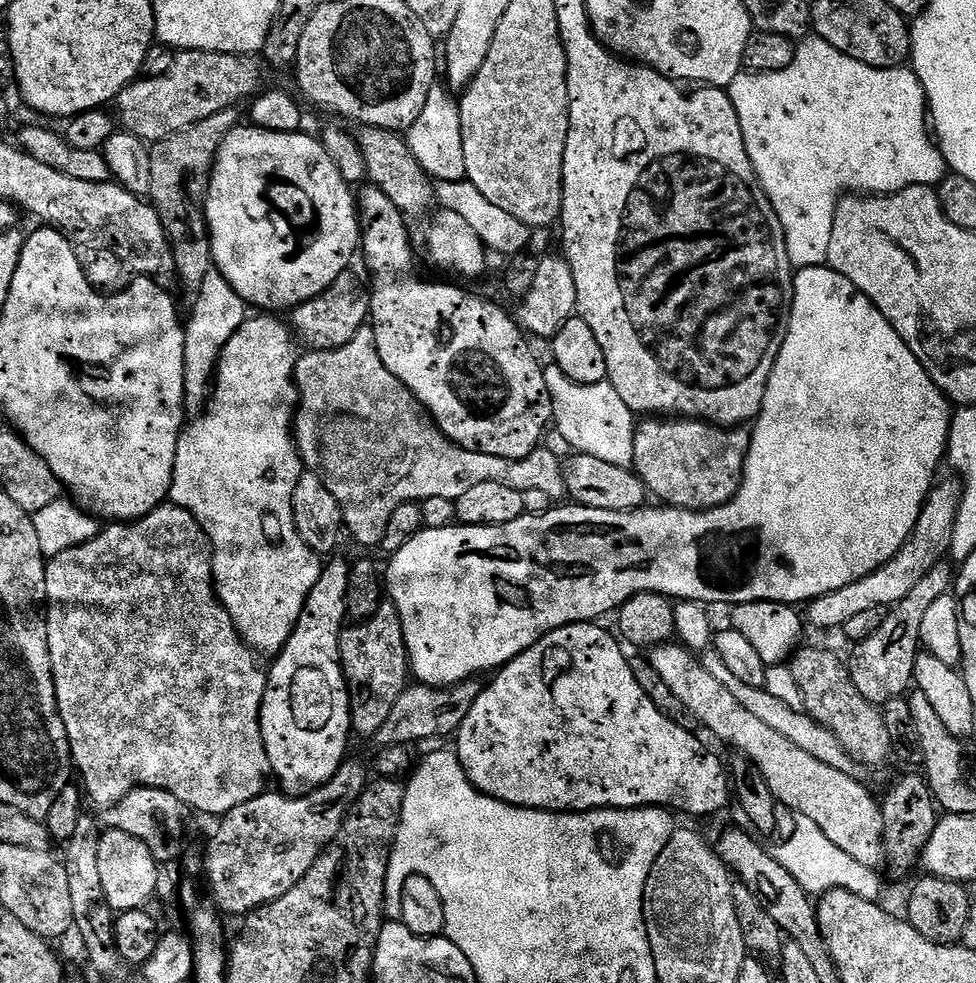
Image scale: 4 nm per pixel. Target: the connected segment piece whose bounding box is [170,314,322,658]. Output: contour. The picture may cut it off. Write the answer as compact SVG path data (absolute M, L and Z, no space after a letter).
M272 314L253 315L244 321L244 325L234 334L234 338L230 338L230 342L226 342L220 355L220 366L216 369L212 395L208 407L204 409L204 415L195 417L180 433L178 450L174 458L174 474L172 475L172 491L170 493L171 503L186 509L190 514L194 514L194 518L210 538L212 543L212 578L216 582L216 592L220 596L220 601L226 606L226 610L230 614L234 626L239 630L240 636L244 639L244 643L254 650L259 650L265 657L268 655L268 658L275 657L286 646L286 642L292 631L295 630L298 618L306 606L306 598L310 594L310 590L314 590L314 582L318 582L322 567L321 557L312 552L310 546L306 546L302 542L296 529L296 519L292 509L294 490L302 475L302 461L294 439L294 421L300 402L300 396L296 393L296 364L298 361L296 344L298 345L298 340L293 329L285 321L284 325L280 320L283 319Z

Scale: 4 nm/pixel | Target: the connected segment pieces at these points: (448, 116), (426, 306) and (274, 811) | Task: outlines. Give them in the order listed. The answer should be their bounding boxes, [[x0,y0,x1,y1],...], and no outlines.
[[406,85,467,183],[358,186,552,460],[202,758,370,918]]

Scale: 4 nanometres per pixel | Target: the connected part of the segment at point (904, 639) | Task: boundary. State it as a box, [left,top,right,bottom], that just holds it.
[846,562,954,706]

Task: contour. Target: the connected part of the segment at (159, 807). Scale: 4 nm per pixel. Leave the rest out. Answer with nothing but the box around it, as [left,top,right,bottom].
[103,788,190,865]

